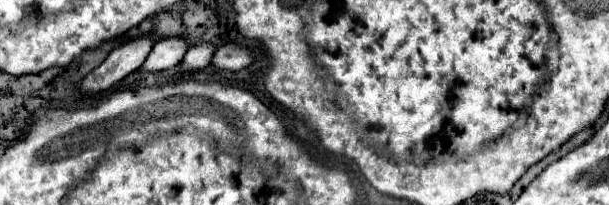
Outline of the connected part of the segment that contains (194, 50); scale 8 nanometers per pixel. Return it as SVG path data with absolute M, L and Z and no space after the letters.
M200 43L200 45L194 45L190 47L190 51L186 53L182 65L186 71L194 71L194 69L204 69L212 57L214 57L214 51L216 51L216 45L212 43Z

